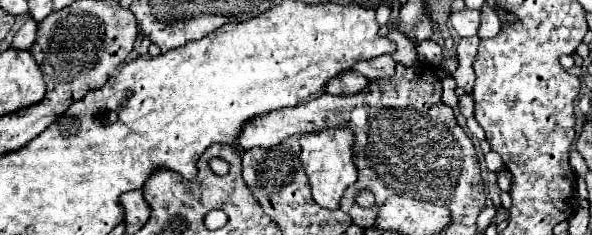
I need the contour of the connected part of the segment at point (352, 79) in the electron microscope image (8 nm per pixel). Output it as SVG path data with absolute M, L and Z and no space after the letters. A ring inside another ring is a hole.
M343 71L341 75L329 79L325 91L331 93L331 95L353 95L353 93L367 89L367 85L369 85L369 79L363 77L361 73Z

